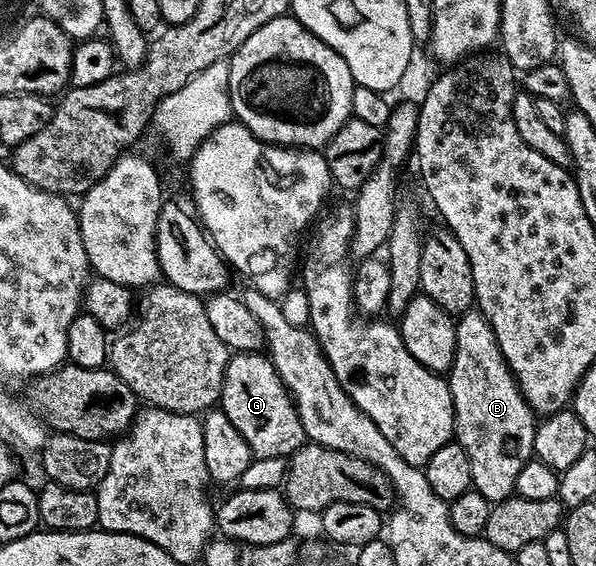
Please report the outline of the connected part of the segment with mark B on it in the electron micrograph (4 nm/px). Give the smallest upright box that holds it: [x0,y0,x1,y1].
[448,309,536,504]

